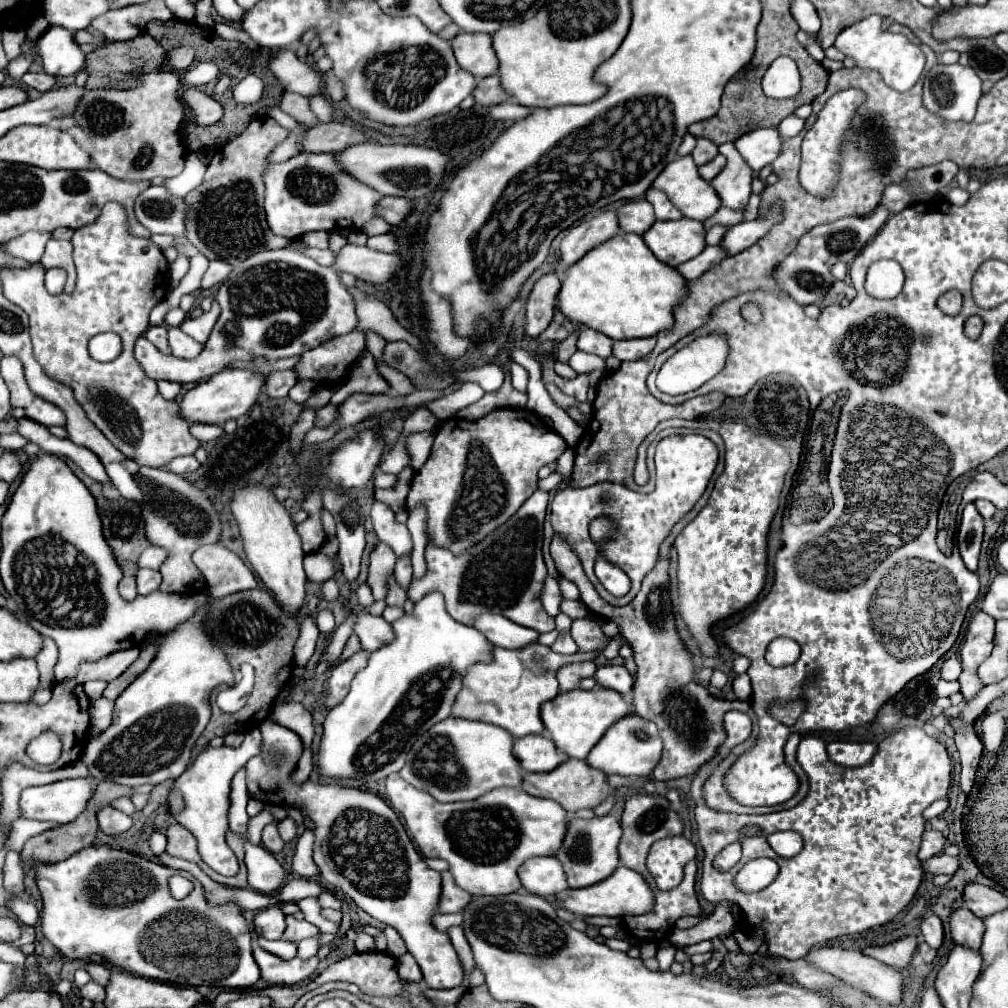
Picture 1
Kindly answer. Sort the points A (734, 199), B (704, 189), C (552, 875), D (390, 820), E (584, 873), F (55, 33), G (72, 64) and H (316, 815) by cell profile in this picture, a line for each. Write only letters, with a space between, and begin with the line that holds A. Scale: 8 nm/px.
A
B
C
D H
E
F G

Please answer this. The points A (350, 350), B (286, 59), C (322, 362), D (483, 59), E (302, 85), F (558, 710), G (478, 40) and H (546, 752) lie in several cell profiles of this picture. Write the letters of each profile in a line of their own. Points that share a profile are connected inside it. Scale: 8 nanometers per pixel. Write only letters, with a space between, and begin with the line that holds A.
A C
B E
D G
F
H

